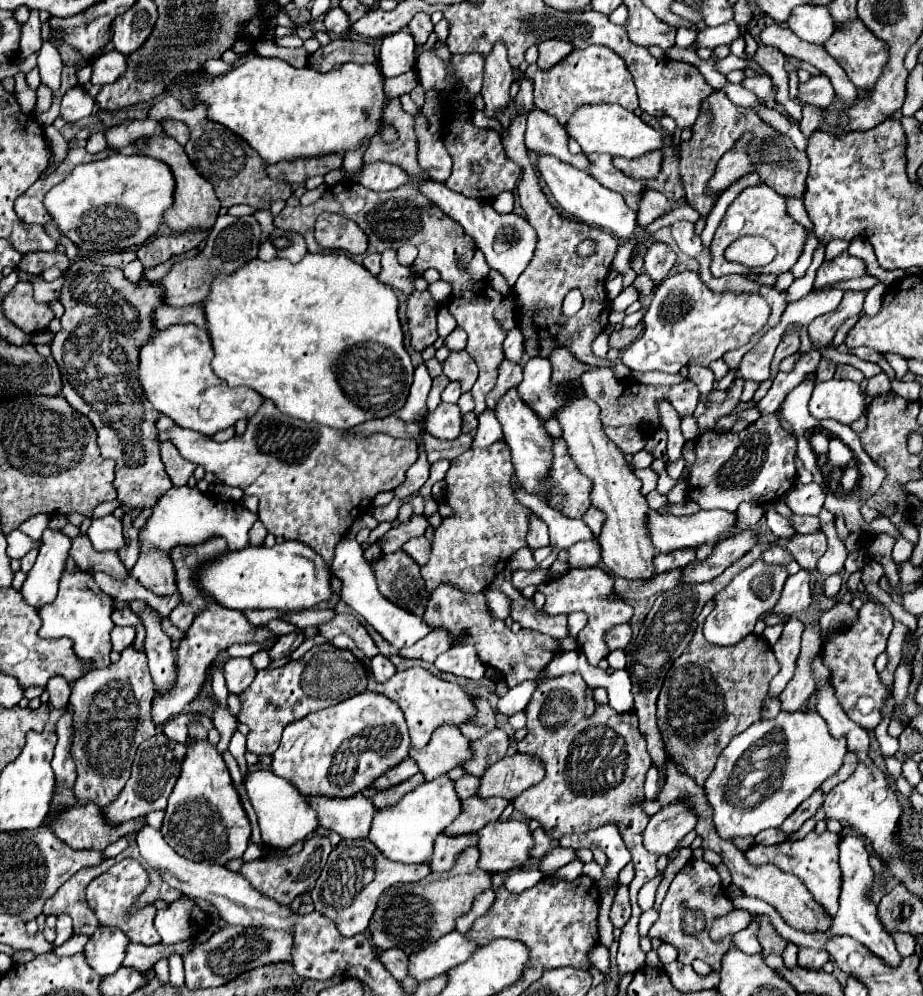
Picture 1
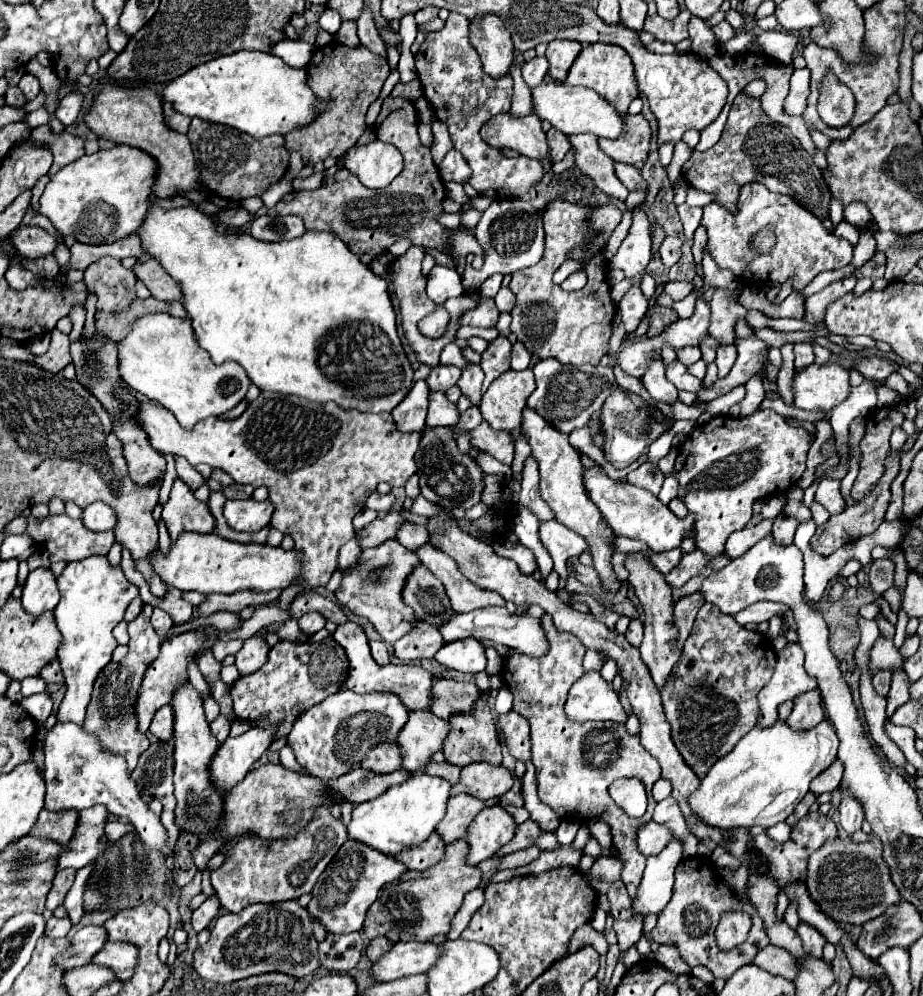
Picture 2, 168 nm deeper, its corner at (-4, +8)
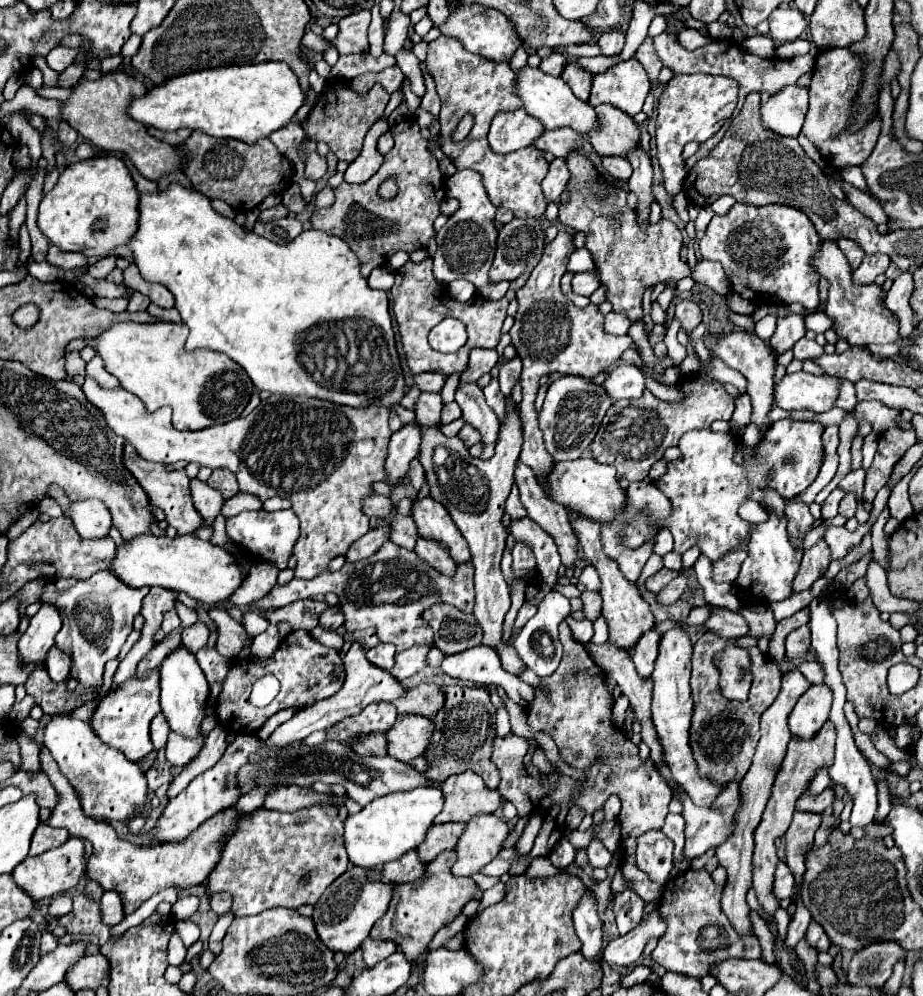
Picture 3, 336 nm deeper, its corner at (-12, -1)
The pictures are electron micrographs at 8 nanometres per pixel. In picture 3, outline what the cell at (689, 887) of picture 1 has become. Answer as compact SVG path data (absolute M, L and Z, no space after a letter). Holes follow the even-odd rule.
M688 869L674 877L672 887L664 891L660 901L660 913L666 919L666 933L658 939L652 959L666 971L690 977L708 975L710 965L722 963L724 959L758 959L762 955L758 937L740 937L730 925L728 917L720 909L722 887L716 885L708 871Z

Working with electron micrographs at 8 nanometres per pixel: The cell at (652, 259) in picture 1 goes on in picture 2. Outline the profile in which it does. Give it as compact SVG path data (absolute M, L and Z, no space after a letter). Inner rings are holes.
M666 236L662 246L660 246L660 256L662 256L662 262L664 262L666 268L674 266L680 260L680 256L682 256L682 242L680 242L680 238Z

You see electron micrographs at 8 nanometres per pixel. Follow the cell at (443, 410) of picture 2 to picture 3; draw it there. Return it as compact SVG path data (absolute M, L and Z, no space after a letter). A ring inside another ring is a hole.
M420 393L416 399L416 421L420 425L440 425L440 409L442 409L442 399L438 393Z

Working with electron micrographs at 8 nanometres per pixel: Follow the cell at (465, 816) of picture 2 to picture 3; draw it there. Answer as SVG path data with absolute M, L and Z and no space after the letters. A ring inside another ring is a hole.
M444 823L444 825L432 825L432 829L428 829L428 837L424 837L422 845L416 847L416 853L420 857L420 861L428 863L432 861L438 853L446 851L446 849L454 849L462 831L464 831L466 823Z

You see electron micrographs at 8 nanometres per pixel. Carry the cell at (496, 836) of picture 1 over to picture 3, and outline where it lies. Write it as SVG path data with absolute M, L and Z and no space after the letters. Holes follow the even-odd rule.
M476 815L466 823L466 829L456 845L456 863L452 875L468 877L478 873L502 849L508 835L508 825L496 815Z

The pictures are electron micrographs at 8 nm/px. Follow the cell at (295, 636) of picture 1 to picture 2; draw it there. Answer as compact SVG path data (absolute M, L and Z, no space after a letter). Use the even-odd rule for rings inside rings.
M308 612L308 614L304 614L304 616L298 620L300 632L304 632L306 636L316 634L318 630L322 630L324 624L326 624L326 620L324 620L324 616L320 616L318 612Z

